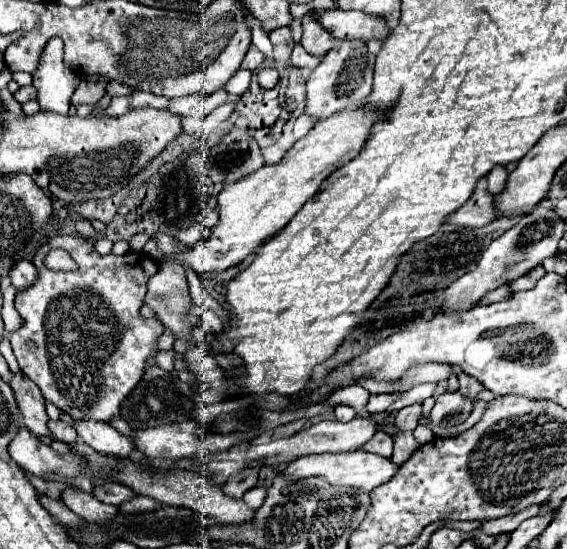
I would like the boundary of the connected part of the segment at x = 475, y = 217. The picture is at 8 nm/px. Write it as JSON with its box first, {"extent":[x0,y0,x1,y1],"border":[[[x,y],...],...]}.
{"extent":[448,179,500,227],"border":[[[480,179],[470,201],[448,217],[448,223],[462,227],[484,227],[496,221],[500,215],[494,213],[494,195],[488,191],[486,179]]]}

